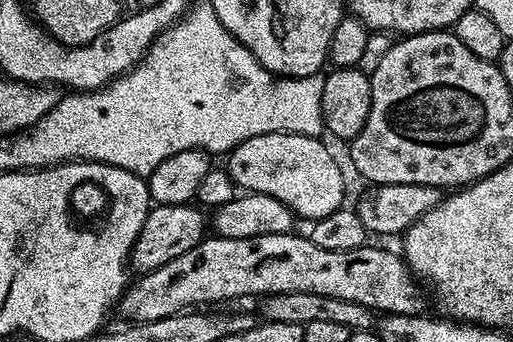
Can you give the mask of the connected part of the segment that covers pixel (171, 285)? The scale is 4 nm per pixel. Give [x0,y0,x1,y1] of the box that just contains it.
[116,232,428,325]

